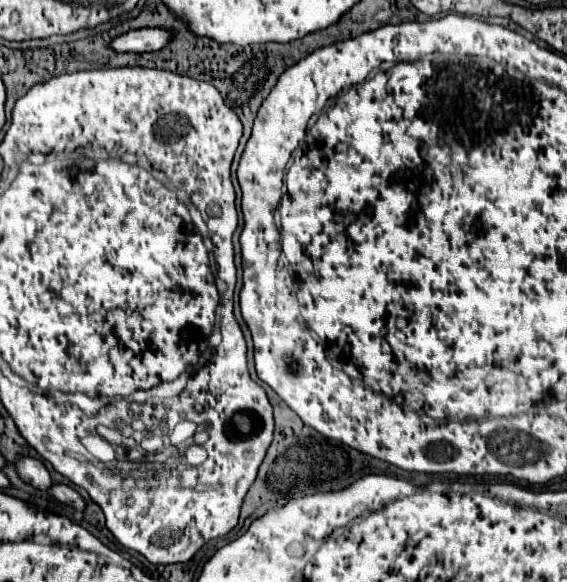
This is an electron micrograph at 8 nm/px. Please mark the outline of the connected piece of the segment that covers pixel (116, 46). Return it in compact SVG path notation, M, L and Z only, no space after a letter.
M137 29L137 31L129 31L111 39L109 47L117 53L125 53L125 51L145 53L145 51L161 49L169 41L169 37L171 33L163 29Z

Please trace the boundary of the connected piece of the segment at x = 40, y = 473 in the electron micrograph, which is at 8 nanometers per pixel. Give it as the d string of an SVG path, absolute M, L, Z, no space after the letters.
M17 457L17 461L15 461L15 471L17 471L17 475L19 475L25 483L29 483L29 485L33 485L33 487L37 487L37 489L43 489L43 491L49 489L49 485L53 483L49 471L45 469L45 465L43 465L39 459Z

